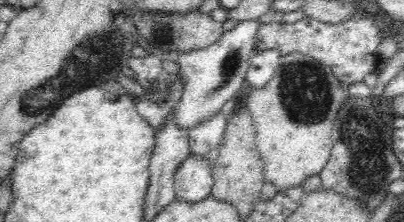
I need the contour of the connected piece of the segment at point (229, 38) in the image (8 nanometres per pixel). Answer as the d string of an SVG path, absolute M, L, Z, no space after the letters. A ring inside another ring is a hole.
M259 18L242 20L232 29L223 31L214 44L198 50L178 52L176 60L180 70L177 76L183 80L182 98L173 109L174 123L178 127L190 130L221 112L222 106L230 98L242 98L240 86L246 78L252 47L257 41L257 32L262 23Z

